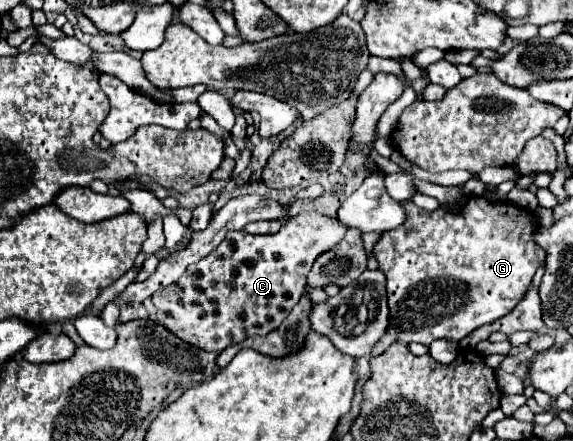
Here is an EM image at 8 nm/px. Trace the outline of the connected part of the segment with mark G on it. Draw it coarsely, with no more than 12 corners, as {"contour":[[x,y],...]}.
{"contour":[[472,196],[374,244],[388,332],[460,342],[512,312],[536,216]]}

